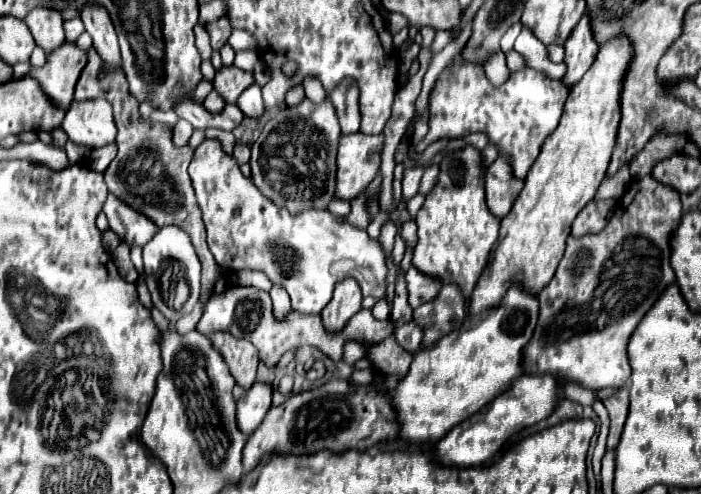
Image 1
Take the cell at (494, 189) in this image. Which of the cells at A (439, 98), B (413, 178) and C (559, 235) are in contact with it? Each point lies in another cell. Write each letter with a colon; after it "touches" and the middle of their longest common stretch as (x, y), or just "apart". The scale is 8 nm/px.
A: touches (511, 168)
B: apart
C: touches (515, 201)

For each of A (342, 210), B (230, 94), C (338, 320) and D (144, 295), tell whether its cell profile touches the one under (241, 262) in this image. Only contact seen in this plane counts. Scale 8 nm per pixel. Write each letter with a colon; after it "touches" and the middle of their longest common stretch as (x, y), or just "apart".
A: touches (334, 214)
B: apart
C: touches (337, 283)
D: apart

